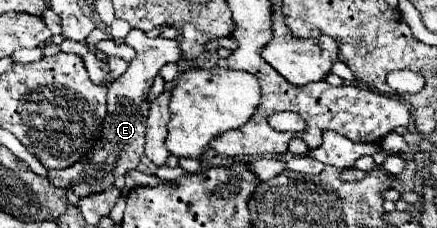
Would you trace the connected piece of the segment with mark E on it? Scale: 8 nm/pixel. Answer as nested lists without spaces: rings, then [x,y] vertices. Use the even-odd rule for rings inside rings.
[[[130,30],[126,36],[126,44],[136,50],[136,58],[128,62],[128,70],[108,86],[108,114],[104,120],[102,136],[96,142],[84,160],[62,168],[62,170],[48,170],[48,178],[54,180],[56,186],[64,188],[70,186],[78,196],[94,194],[108,190],[114,186],[114,178],[124,176],[128,170],[136,168],[146,144],[146,116],[148,116],[148,92],[152,88],[154,76],[158,70],[168,62],[182,62],[182,48],[180,40],[166,40],[166,38],[148,38],[142,30]]]

